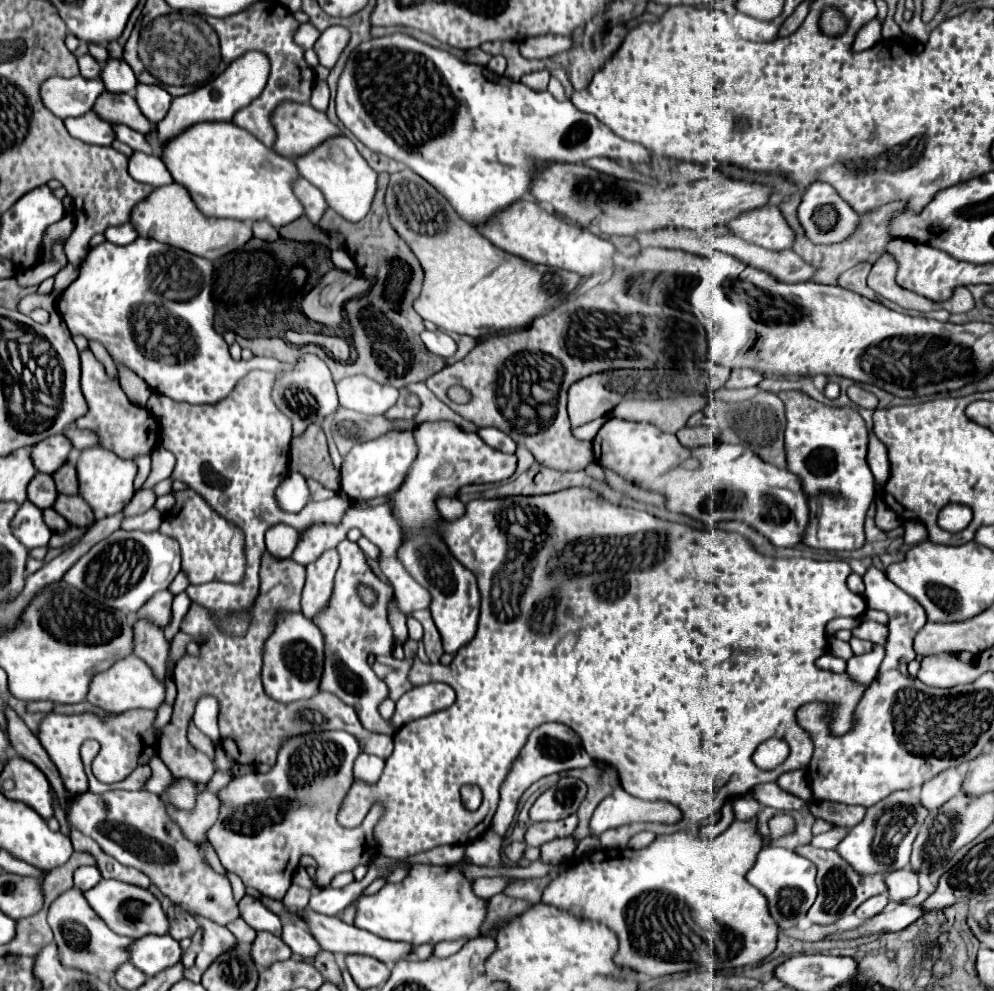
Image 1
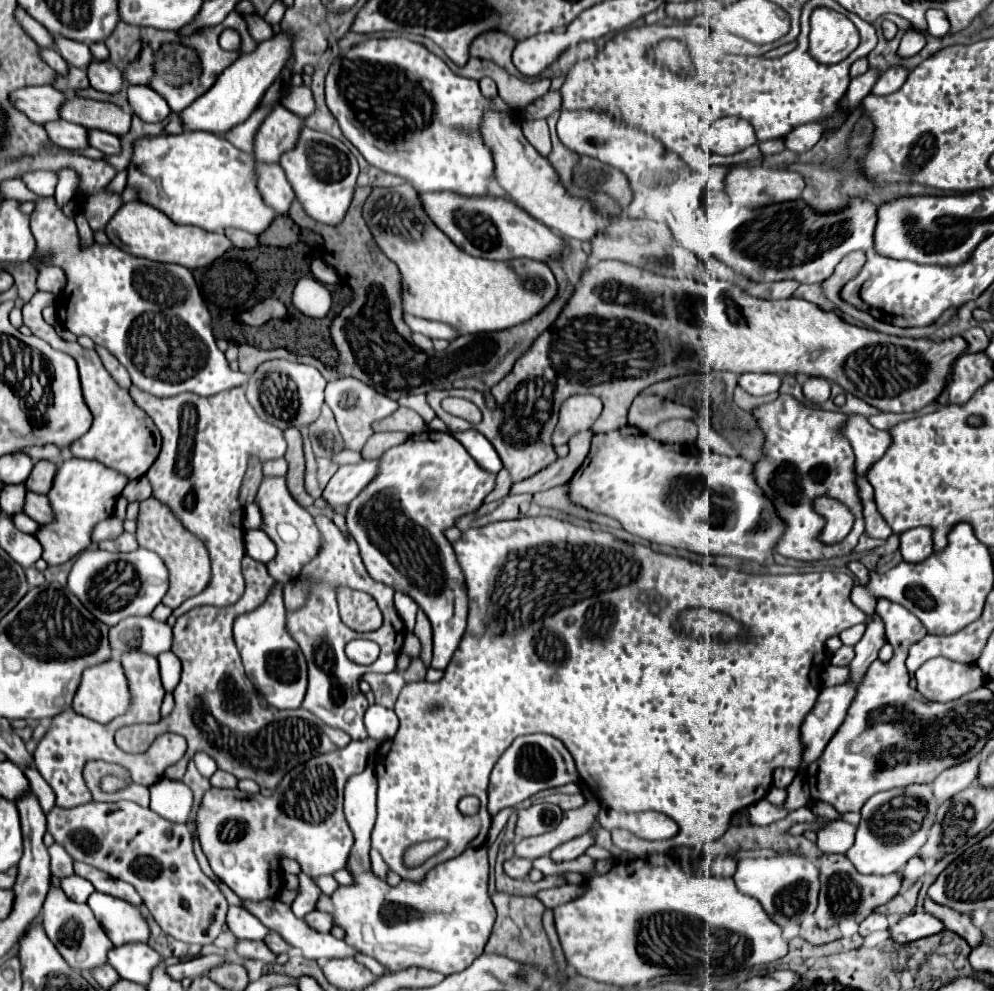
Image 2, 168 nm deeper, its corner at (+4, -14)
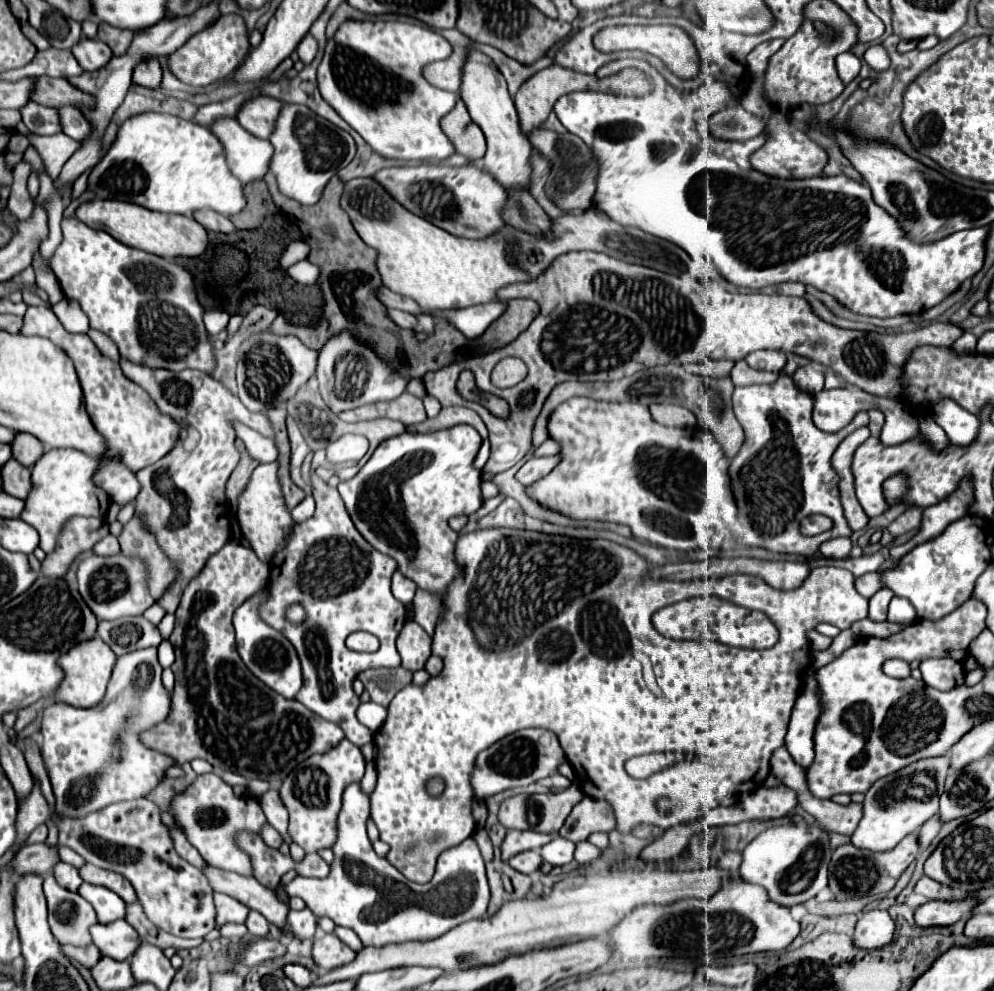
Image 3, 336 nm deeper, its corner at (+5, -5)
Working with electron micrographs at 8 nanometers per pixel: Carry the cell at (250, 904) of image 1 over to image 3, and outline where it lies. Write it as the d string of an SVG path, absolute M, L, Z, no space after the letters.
M213 893L213 901L215 901L215 909L217 909L217 915L215 915L217 925L245 923L245 919L249 915L249 907L245 907L237 899L223 895L223 893Z

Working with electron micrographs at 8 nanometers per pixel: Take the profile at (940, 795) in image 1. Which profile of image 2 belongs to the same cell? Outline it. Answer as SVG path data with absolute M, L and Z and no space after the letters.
M976 758L944 770L932 782L932 792L936 794L936 802L942 804L948 798L952 798L952 794L958 794L960 790L968 788L976 780L976 774L978 774L978 760Z

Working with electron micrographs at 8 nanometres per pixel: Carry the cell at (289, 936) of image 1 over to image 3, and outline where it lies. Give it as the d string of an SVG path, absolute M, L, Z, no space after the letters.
M249 911L247 921L245 921L245 927L247 927L249 933L255 935L255 937L265 937L265 935L269 933L269 923L267 923L267 919L265 919L261 913L255 913L255 911Z

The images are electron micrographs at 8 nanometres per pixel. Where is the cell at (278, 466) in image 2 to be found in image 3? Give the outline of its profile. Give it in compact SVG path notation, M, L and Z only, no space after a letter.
M235 425L235 435L245 443L249 455L259 463L271 463L277 459L277 447L273 439L267 439L261 433L255 433L247 425Z

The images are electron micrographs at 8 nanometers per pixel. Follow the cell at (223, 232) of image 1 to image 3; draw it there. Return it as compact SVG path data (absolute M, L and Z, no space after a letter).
M93 199L87 203L81 203L75 209L75 217L89 225L91 229L103 229L117 241L121 241L127 247L147 251L151 255L161 257L197 257L207 247L207 231L193 221L193 217L187 215L173 215L173 213L159 213L149 211L141 205L125 203L125 201L103 201Z

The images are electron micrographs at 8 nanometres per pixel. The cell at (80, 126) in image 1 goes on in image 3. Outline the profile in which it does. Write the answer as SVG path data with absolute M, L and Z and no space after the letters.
M29 101L27 105L23 105L21 119L27 125L27 129L37 135L55 135L61 131L57 111L51 107L39 105L35 101Z

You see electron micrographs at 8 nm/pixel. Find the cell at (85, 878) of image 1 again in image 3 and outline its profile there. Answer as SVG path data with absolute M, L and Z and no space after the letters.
M57 863L57 865L53 867L53 875L55 875L57 883L59 883L61 887L69 889L69 891L77 891L79 885L83 883L83 879L79 877L77 869L73 869L73 867L67 865L67 863Z

